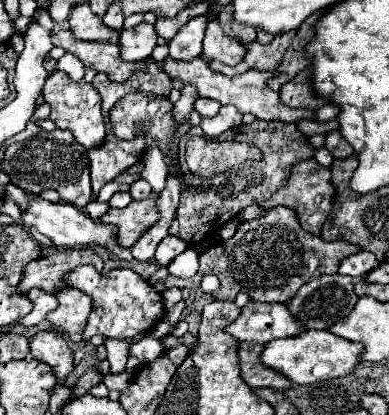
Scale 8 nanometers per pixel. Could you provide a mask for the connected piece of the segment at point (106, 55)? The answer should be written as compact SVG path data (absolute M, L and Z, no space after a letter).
M69 30L51 34L51 42L53 42L53 46L61 46L67 52L75 54L83 62L85 68L111 76L113 82L123 82L123 80L127 80L127 76L131 76L133 70L145 68L143 62L119 64L119 60L115 60L115 56L119 56L117 44L111 46L111 44L91 44L91 42L75 40L75 36L71 36Z

